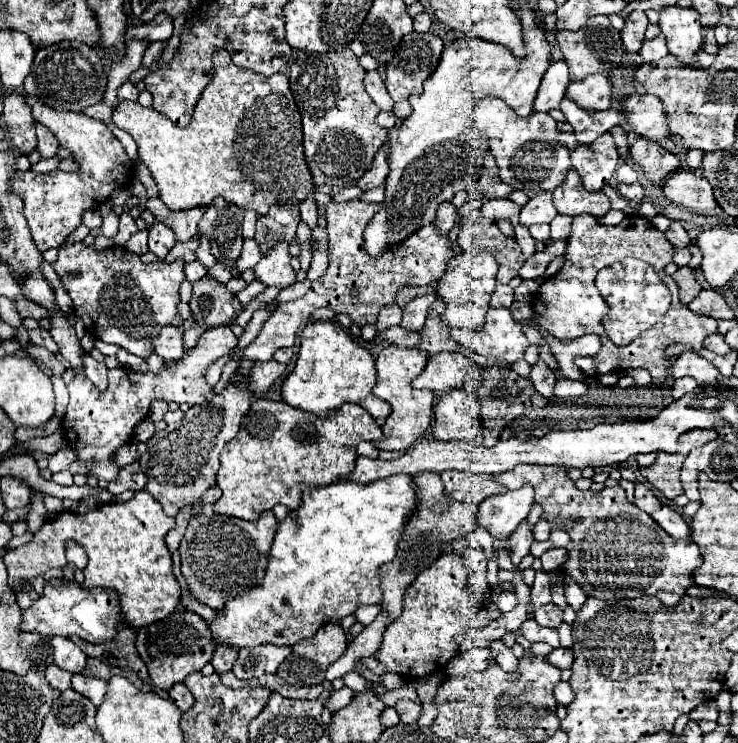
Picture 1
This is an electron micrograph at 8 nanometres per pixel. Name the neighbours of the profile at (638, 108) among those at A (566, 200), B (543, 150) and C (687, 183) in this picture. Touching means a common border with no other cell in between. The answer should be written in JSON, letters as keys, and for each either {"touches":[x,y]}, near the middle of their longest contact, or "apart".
{"A":"apart","B":"apart","C":"apart"}

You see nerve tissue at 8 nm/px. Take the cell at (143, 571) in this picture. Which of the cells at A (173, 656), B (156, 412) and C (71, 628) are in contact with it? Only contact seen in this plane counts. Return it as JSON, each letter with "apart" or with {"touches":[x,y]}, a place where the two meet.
{"A":{"touches":[155,621]},"B":"apart","C":{"touches":[112,592]}}

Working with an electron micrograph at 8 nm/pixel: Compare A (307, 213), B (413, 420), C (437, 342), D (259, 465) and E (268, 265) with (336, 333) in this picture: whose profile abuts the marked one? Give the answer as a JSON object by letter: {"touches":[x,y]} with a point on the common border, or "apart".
{"A":"apart","B":{"touches":[378,395]},"C":"apart","D":{"touches":[333,411]},"E":"apart"}

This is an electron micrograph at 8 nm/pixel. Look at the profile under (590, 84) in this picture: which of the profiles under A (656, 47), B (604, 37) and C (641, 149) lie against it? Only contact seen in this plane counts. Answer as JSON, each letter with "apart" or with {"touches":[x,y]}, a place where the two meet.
{"A":"apart","B":{"touches":[588,75]},"C":"apart"}

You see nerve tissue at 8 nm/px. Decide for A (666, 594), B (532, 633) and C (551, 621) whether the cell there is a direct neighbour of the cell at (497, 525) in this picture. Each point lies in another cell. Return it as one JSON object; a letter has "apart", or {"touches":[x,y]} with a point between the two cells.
{"A":{"touches":[524,485]},"B":"apart","C":"apart"}

